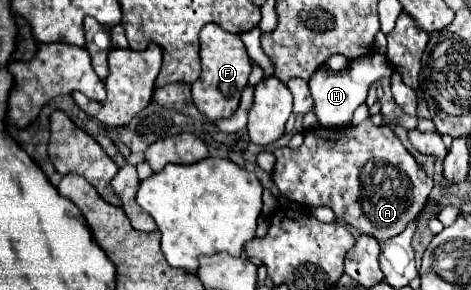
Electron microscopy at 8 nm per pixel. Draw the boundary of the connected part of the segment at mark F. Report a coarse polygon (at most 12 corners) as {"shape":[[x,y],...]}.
{"shape":[[200,30],[192,100],[210,122],[230,118],[252,64],[240,36]]}

